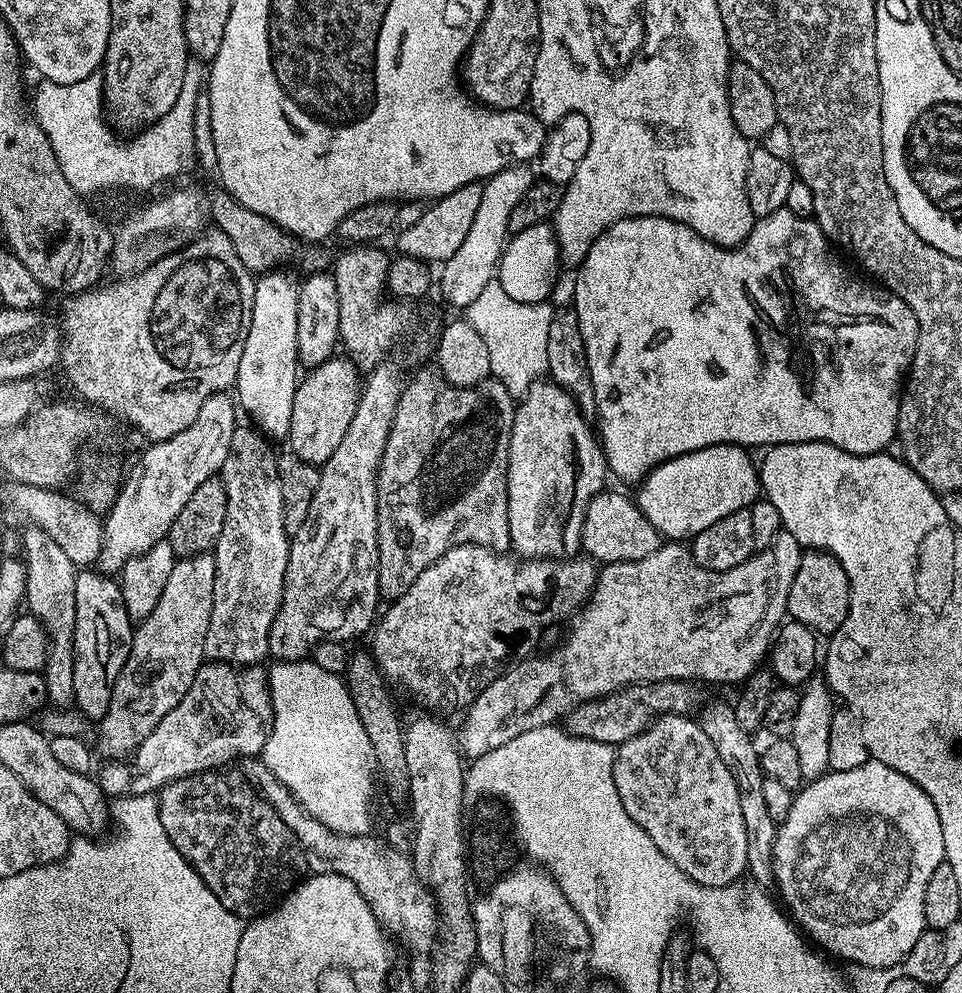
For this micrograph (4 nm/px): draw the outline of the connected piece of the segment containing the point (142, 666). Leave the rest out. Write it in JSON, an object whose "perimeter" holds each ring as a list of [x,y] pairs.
{"perimeter":[[[215,555],[177,559],[162,589],[162,598],[158,598],[158,606],[154,606],[150,618],[135,625],[132,649],[118,674],[114,694],[110,694],[110,710],[98,722],[98,752],[105,756],[105,761],[120,762],[131,757],[154,726],[158,726],[158,722],[182,702],[182,694],[190,690],[196,671],[206,660],[204,643],[214,606],[215,573]]]}

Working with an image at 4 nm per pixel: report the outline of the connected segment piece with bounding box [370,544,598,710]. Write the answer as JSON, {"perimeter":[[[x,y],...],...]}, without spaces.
{"perimeter":[[[460,544],[442,554],[438,562],[422,570],[422,574],[418,574],[414,581],[414,586],[410,586],[410,590],[406,590],[406,594],[402,594],[397,600],[391,601],[387,605],[388,609],[383,609],[371,633],[372,657],[389,685],[401,684],[414,695],[424,696],[424,704],[428,707],[425,709],[467,709],[493,679],[503,660],[508,660],[511,656],[528,658],[535,653],[532,651],[539,646],[544,628],[550,627],[556,620],[555,610],[548,605],[551,600],[573,610],[588,603],[588,597],[596,587],[598,568],[591,559],[580,559],[569,558],[557,562],[526,558],[520,565],[516,565],[517,561],[511,555],[491,552],[477,544]]]}

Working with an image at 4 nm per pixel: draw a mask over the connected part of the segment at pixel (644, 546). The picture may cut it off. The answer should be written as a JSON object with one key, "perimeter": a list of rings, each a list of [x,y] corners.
{"perimeter":[[[605,490],[589,502],[582,548],[593,561],[605,565],[641,560],[657,552],[661,546],[660,531],[644,517],[631,495],[623,496],[620,492]]]}

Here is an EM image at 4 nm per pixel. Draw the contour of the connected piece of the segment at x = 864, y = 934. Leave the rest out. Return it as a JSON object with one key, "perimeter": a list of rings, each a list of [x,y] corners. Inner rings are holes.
{"perimeter":[[[869,758],[865,764],[857,766],[855,770],[841,772],[829,770],[818,779],[807,781],[793,795],[790,814],[786,814],[786,818],[779,821],[776,829],[772,879],[774,888],[780,891],[780,896],[784,899],[783,907],[790,913],[791,919],[809,937],[812,935],[825,948],[823,949],[825,953],[833,952],[834,955],[849,960],[849,965],[861,968],[896,968],[903,965],[910,950],[914,950],[914,942],[918,942],[920,935],[926,931],[924,922],[926,882],[930,882],[930,874],[934,874],[934,870],[938,870],[938,866],[942,863],[945,863],[942,822],[938,822],[938,810],[934,810],[934,802],[930,802],[928,795],[914,781],[906,778],[906,774]]]}

